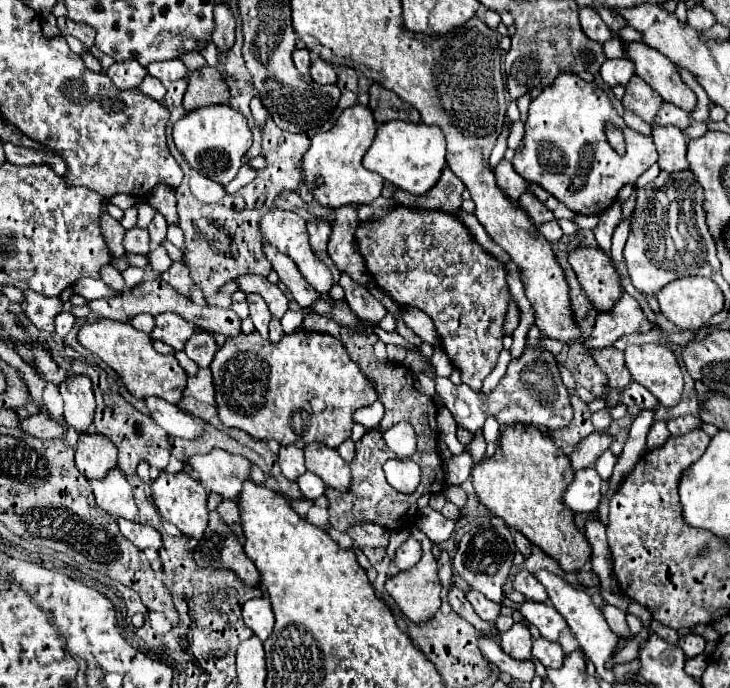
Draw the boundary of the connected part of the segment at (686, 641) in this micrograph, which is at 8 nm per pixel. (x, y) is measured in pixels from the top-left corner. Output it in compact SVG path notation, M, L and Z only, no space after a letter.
M686 634L686 636L680 636L678 646L680 646L682 652L686 654L686 658L694 658L694 656L704 654L706 640L704 640L702 636L698 636L698 634Z

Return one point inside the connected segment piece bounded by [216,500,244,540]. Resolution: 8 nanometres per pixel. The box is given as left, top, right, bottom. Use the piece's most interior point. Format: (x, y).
(228, 509)

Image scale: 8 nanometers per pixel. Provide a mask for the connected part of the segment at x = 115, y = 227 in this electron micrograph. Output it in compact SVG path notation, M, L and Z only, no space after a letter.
M108 202L102 204L102 220L100 220L100 226L102 226L102 236L110 248L110 254L114 258L122 258L124 256L124 246L122 246L122 238L124 238L124 228L118 220L114 220L108 212L106 212L106 206Z

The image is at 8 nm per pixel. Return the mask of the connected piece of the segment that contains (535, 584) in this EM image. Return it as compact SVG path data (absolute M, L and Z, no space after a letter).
M520 570L514 576L512 586L514 586L516 592L522 592L526 596L526 600L534 600L534 602L546 602L548 600L544 586L528 570Z

